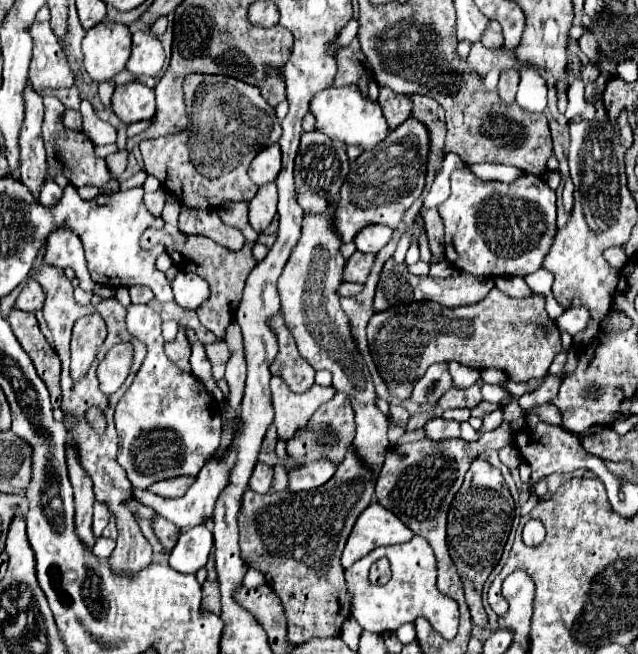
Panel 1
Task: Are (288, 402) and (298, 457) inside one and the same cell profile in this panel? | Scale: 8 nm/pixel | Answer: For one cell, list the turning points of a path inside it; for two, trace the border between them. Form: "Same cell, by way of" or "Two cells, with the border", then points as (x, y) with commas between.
Two cells, with the border (286, 441), (295, 437), (295, 433), (299, 429), (304, 429), (304, 426), (307, 426), (308, 420), (318, 410)

